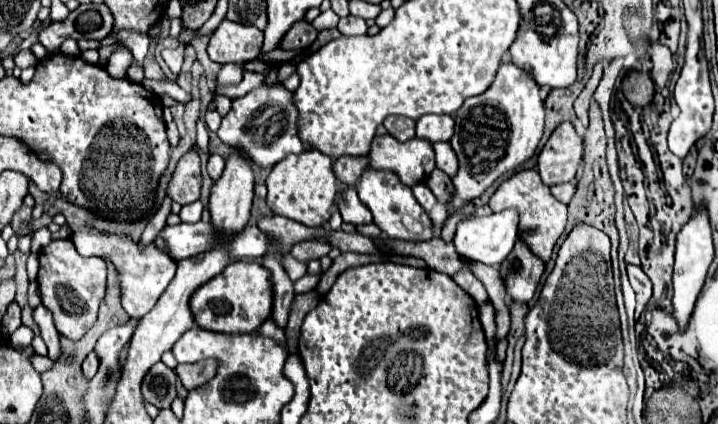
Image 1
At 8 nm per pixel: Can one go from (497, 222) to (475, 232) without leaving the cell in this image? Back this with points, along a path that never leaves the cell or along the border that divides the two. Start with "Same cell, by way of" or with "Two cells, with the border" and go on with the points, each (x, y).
Same cell, by way of (486, 227)

